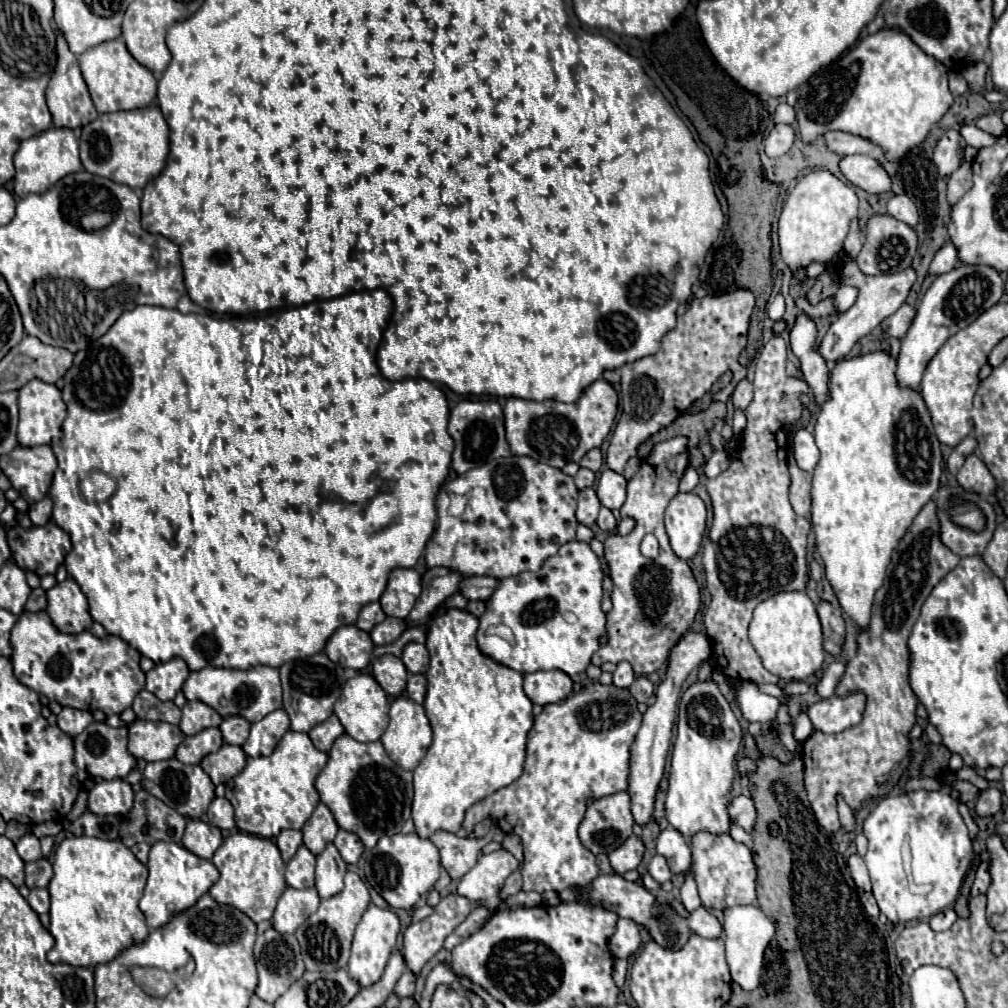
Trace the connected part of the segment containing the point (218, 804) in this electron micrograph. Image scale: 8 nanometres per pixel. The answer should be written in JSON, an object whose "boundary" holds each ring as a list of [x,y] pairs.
{"boundary":[[[215,799],[211,805],[209,805],[209,811],[207,811],[207,817],[209,817],[209,823],[219,827],[219,829],[233,829],[235,827],[235,819],[233,819],[233,807],[227,799]]]}

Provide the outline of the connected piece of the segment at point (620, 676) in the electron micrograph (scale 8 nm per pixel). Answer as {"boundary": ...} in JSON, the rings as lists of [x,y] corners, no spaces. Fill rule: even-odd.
{"boundary":[[[625,661],[619,663],[615,673],[613,673],[613,685],[615,687],[629,687],[633,683],[633,679],[635,679],[635,673],[633,673],[631,665]]]}

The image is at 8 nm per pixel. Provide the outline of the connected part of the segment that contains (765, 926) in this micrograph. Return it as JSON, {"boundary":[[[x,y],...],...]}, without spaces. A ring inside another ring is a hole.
{"boundary":[[[757,905],[731,907],[725,909],[723,915],[725,915],[723,931],[725,931],[725,947],[727,947],[727,963],[731,969],[731,979],[739,983],[743,991],[755,991],[760,984],[765,947],[775,935],[775,925]]]}

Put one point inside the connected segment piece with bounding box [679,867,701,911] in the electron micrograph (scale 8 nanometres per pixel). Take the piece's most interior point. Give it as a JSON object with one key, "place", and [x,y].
{"place":[688,892]}

